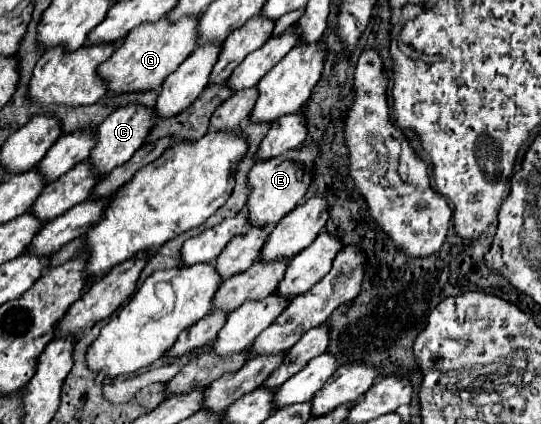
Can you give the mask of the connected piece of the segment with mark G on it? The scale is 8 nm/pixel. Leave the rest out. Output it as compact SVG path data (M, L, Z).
M162 16L156 22L136 26L116 48L116 52L98 68L98 74L108 84L108 92L120 94L130 90L150 90L162 86L164 78L176 70L176 66L196 48L196 16L182 16L172 22Z

